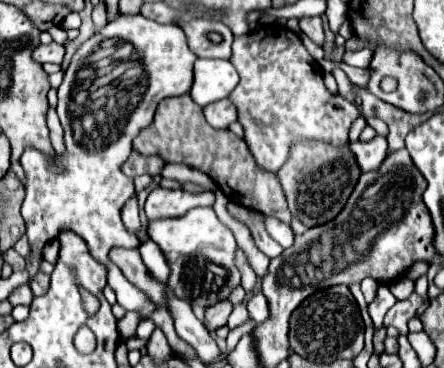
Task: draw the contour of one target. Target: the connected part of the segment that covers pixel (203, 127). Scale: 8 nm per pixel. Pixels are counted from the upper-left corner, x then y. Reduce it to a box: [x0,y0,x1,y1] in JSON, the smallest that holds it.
[133,94,291,222]

